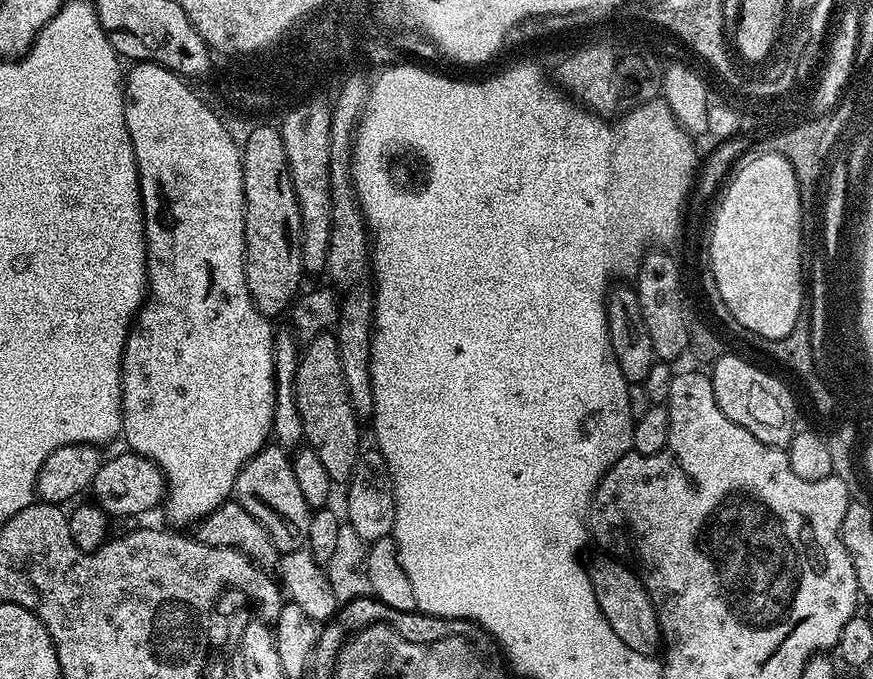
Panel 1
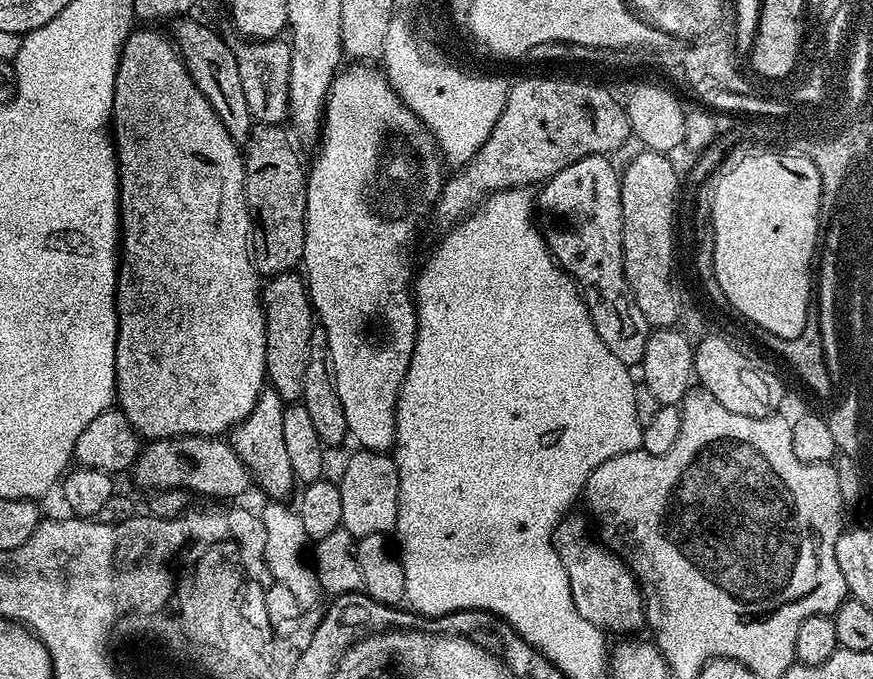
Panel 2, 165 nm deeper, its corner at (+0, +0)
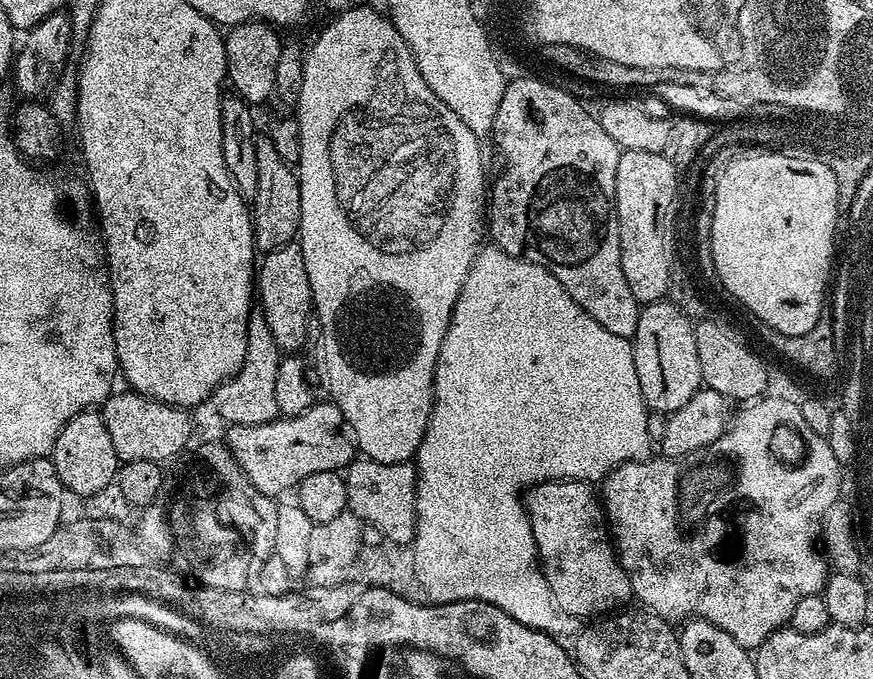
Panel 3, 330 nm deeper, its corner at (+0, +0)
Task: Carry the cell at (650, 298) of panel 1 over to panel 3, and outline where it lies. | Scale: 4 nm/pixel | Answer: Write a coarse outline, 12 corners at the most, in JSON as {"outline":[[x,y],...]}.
{"outline":[[663,152],[618,158],[616,217],[626,286],[665,299],[674,241],[656,216],[670,196]]}

